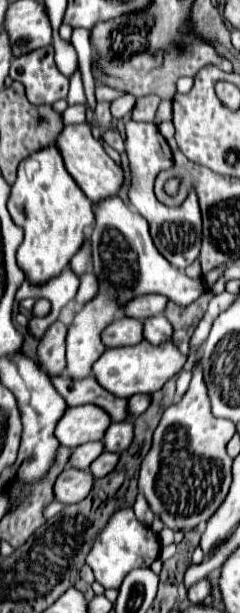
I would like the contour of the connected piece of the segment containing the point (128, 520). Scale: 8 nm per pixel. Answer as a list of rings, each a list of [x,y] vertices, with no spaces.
[[[133,508],[119,510],[115,516],[111,516],[111,522],[103,528],[103,534],[95,540],[93,550],[87,556],[87,564],[95,572],[95,580],[103,588],[119,588],[123,578],[133,570],[133,568],[147,568],[151,566],[159,556],[159,540],[151,532],[151,528],[143,526],[135,514]]]

